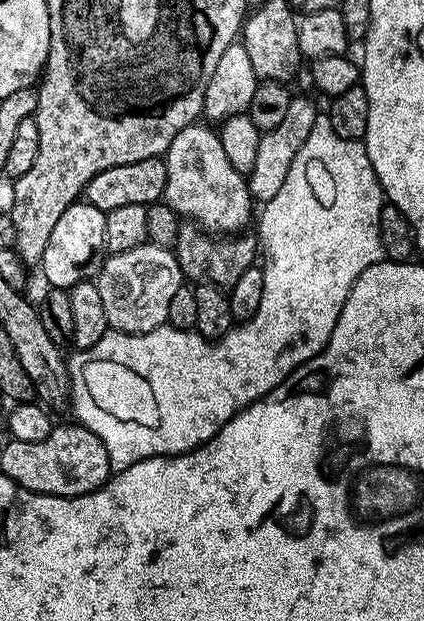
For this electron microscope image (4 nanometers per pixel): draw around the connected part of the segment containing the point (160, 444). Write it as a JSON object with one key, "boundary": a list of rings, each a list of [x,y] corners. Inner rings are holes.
{"boundary":[[[319,116],[316,120],[316,124],[312,124],[312,132],[308,132],[308,140],[304,140],[304,148],[300,148],[300,152],[296,152],[296,160],[292,160],[292,168],[288,168],[288,177],[284,180],[284,185],[280,187],[280,192],[276,192],[276,196],[272,196],[272,200],[268,200],[264,204],[266,210],[262,214],[262,219],[258,222],[258,230],[256,229],[257,237],[260,239],[261,249],[264,251],[264,258],[266,254],[266,262],[264,266],[264,296],[260,296],[260,308],[256,308],[256,312],[250,318],[239,321],[232,327],[223,338],[211,341],[209,338],[205,338],[202,334],[198,333],[197,329],[192,330],[178,330],[175,326],[164,325],[157,326],[152,332],[147,334],[121,334],[119,330],[110,330],[100,340],[96,340],[96,344],[92,344],[90,350],[78,350],[74,352],[74,355],[69,355],[69,373],[70,373],[70,394],[69,401],[74,404],[74,414],[79,423],[89,428],[90,431],[96,435],[98,439],[104,444],[104,448],[108,452],[108,460],[110,461],[111,471],[117,472],[128,468],[132,464],[136,464],[140,460],[145,458],[165,458],[171,454],[184,454],[188,450],[194,450],[197,446],[203,446],[206,441],[216,436],[218,429],[223,426],[228,420],[232,420],[232,416],[236,416],[239,412],[245,408],[245,406],[251,406],[256,400],[266,397],[268,392],[272,392],[279,386],[282,381],[289,376],[289,374],[297,368],[297,366],[303,366],[308,360],[312,360],[318,355],[321,350],[326,347],[328,340],[332,336],[332,328],[336,328],[336,320],[340,320],[340,312],[344,308],[344,304],[348,300],[350,291],[354,288],[354,282],[360,276],[360,272],[364,272],[364,268],[372,268],[372,264],[383,261],[384,255],[382,253],[382,241],[380,240],[380,212],[384,205],[384,195],[382,192],[382,186],[378,183],[378,177],[376,172],[372,168],[372,160],[368,160],[368,152],[365,145],[361,141],[353,142],[348,140],[344,136],[336,136],[336,128],[332,128],[329,117]]]}

